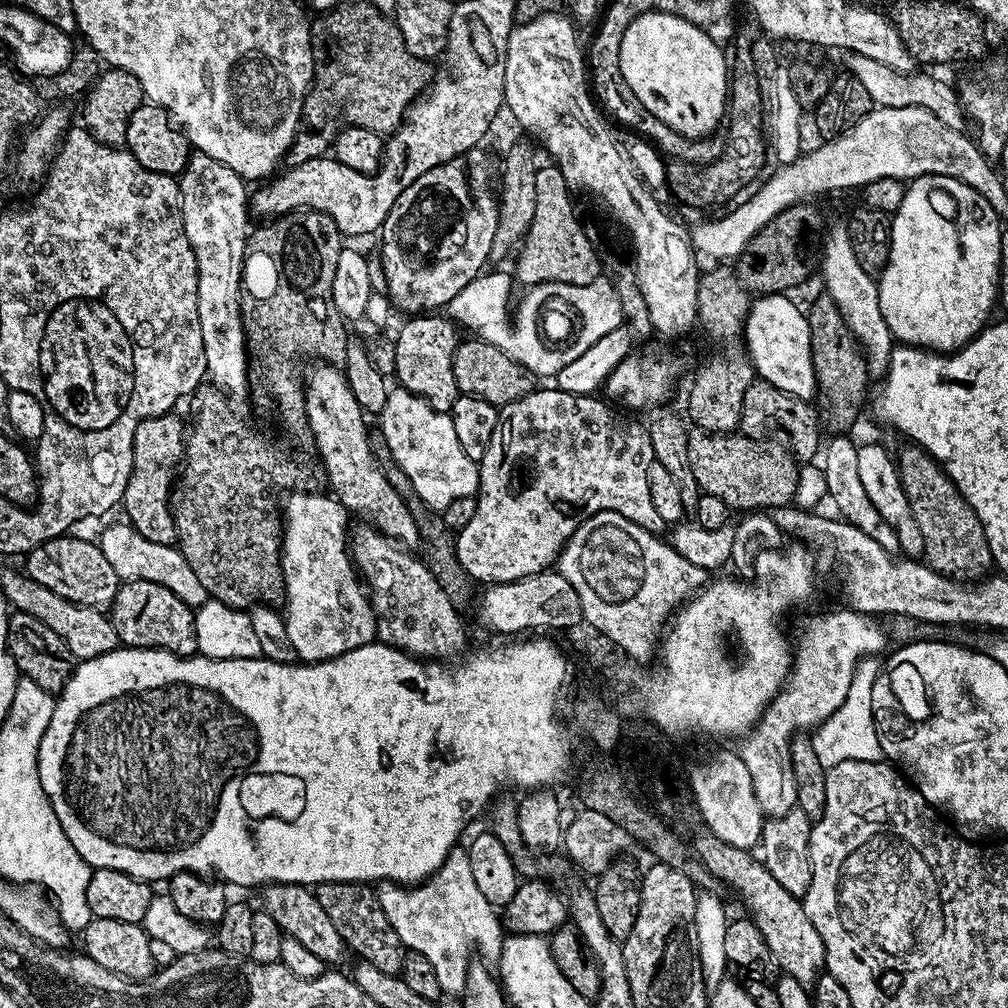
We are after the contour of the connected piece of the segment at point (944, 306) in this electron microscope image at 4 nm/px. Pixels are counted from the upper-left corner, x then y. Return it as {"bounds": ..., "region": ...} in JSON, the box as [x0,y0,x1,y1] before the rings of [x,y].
{"bounds":[878,176,1002,354],"region":[[[920,176],[917,180],[911,181],[904,189],[902,206],[891,217],[892,241],[890,242],[890,258],[886,262],[883,272],[878,277],[880,285],[880,305],[882,306],[882,318],[886,318],[886,326],[890,326],[893,341],[904,346],[923,348],[941,354],[959,352],[964,345],[973,340],[978,333],[984,331],[989,323],[992,308],[998,304],[998,285],[1000,283],[1000,234],[1002,231],[1001,217],[982,198],[982,194],[975,192],[970,186],[958,182],[949,176]]]}

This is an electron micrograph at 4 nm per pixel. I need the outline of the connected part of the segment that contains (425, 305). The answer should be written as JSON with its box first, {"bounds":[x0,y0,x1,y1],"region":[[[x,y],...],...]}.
{"bounds":[378,146,500,314],"region":[[[480,146],[474,147],[463,156],[456,156],[450,162],[434,166],[434,170],[426,170],[426,174],[422,174],[414,182],[410,182],[410,186],[406,186],[406,190],[402,190],[398,202],[394,202],[390,214],[386,214],[386,222],[381,226],[378,233],[378,239],[380,239],[380,268],[384,271],[385,286],[383,285],[383,287],[386,289],[386,295],[391,300],[391,307],[397,313],[398,311],[408,312],[404,314],[435,313],[437,310],[443,309],[472,279],[485,271],[484,263],[489,263],[492,243],[498,230],[500,205],[497,193],[496,196],[492,193],[492,168],[488,165],[488,156],[482,149],[483,147]]]}

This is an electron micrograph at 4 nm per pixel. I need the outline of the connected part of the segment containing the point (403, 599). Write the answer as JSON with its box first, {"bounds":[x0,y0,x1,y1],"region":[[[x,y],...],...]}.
{"bounds":[354,527,468,662],"region":[[[364,527],[368,528],[360,528],[354,532],[354,564],[362,573],[370,593],[379,643],[389,644],[392,648],[407,652],[409,656],[423,658],[428,662],[448,662],[451,661],[451,656],[459,657],[465,651],[464,643],[468,640],[464,633],[464,624],[460,621],[461,613],[452,605],[450,598],[446,598],[434,574],[430,574],[427,563],[389,536],[382,535],[376,527]]]}

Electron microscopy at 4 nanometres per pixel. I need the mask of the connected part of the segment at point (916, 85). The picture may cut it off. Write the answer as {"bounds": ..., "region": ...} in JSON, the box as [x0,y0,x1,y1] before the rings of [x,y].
{"bounds":[847,53,968,131],"region":[[[851,53],[848,57],[847,71],[858,78],[870,94],[872,102],[877,107],[890,109],[920,108],[926,109],[928,113],[934,114],[943,125],[950,129],[963,131],[968,124],[968,119],[960,104],[959,93],[944,80],[934,78],[922,72],[905,73],[898,72],[890,66],[885,66],[882,62],[875,62],[865,55]]]}

